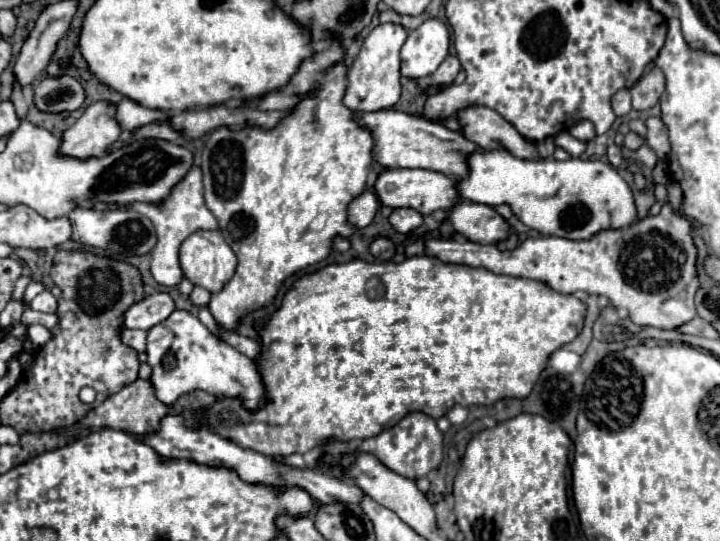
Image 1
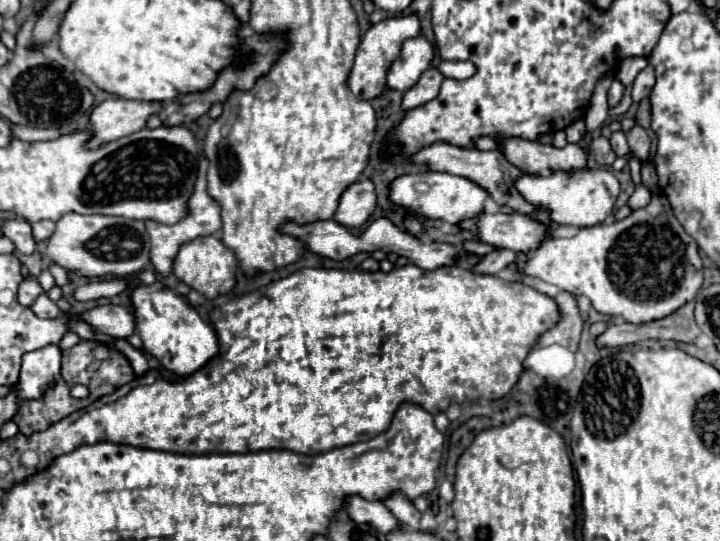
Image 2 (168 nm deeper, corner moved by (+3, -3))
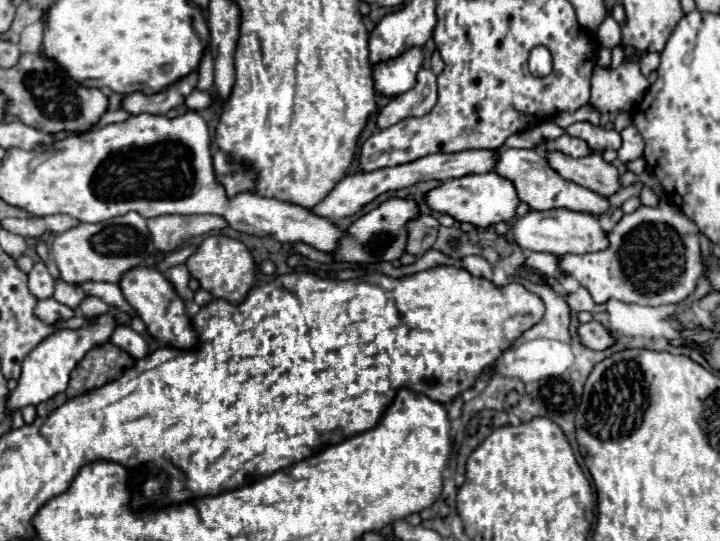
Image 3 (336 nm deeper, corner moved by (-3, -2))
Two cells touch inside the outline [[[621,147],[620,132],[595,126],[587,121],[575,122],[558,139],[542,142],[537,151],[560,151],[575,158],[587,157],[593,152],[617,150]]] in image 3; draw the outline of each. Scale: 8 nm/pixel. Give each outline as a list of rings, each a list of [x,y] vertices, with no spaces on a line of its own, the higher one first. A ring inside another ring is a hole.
[[[587,121],[575,122],[565,129],[570,137],[582,139],[590,145],[593,152],[602,153],[606,150],[617,150],[621,147],[620,132],[614,129],[605,129],[603,125],[595,126]]]
[[[562,134],[558,139],[554,139],[553,141],[542,142],[537,147],[537,151],[555,150],[575,158],[587,157],[593,153],[593,150],[586,141],[576,137],[570,137],[568,134]]]

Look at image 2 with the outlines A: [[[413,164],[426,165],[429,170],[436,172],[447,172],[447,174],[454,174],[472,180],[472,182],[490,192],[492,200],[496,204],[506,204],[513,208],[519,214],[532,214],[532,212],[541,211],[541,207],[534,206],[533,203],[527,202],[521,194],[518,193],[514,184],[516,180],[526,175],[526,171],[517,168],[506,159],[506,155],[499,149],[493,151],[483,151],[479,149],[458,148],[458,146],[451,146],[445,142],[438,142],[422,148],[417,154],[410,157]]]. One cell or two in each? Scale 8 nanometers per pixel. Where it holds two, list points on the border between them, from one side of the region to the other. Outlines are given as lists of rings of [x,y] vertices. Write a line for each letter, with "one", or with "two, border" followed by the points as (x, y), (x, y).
A: one

